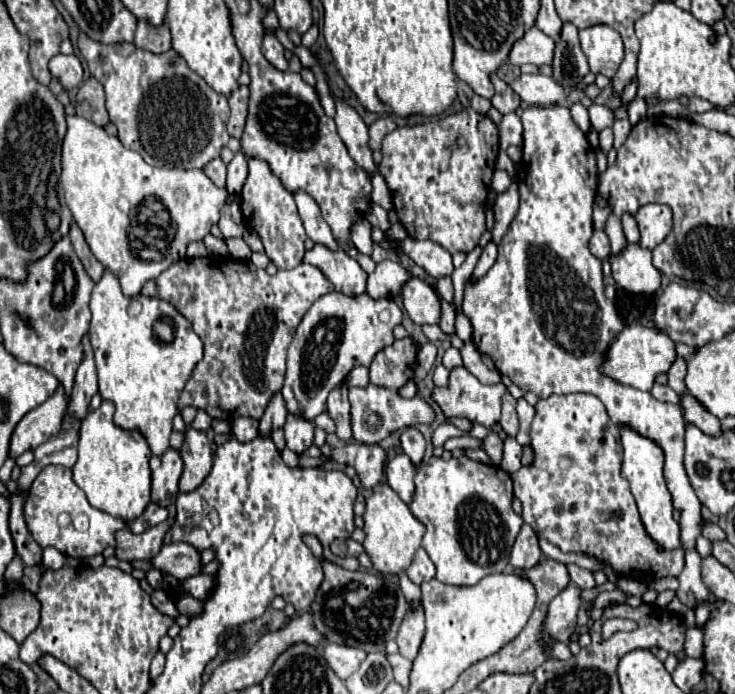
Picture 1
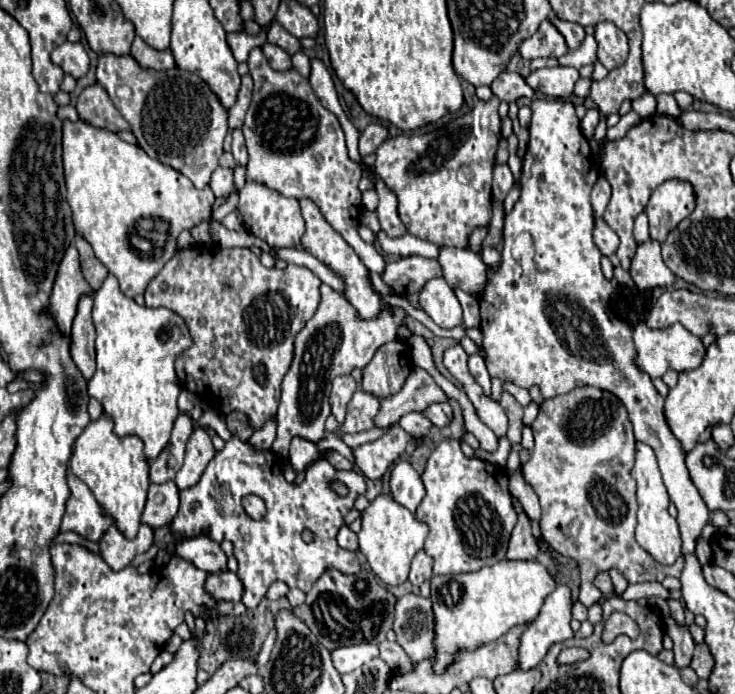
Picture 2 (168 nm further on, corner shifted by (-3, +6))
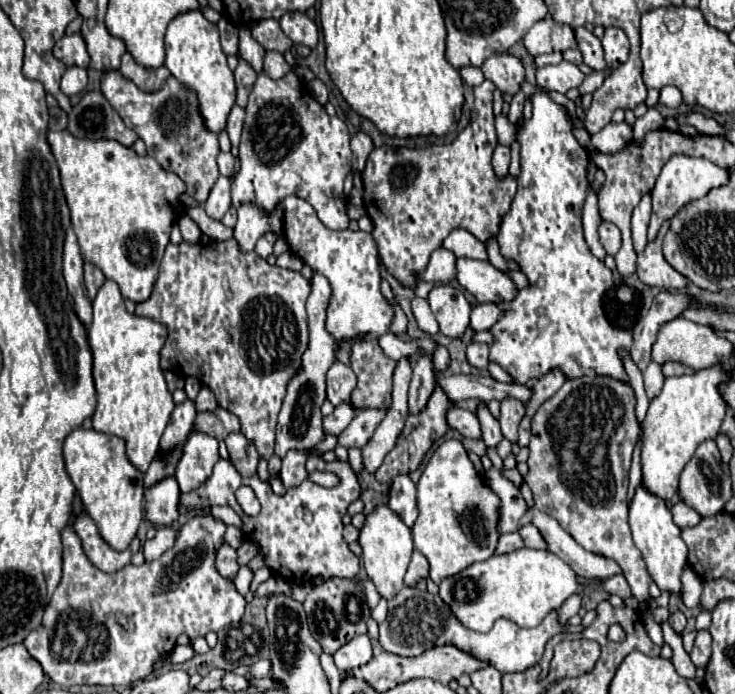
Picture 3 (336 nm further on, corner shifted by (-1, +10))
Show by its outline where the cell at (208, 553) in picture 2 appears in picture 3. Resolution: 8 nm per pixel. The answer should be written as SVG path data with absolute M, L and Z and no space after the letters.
M220 545L218 553L216 553L216 569L222 577L232 579L238 571L238 561L236 561L236 551L230 545Z

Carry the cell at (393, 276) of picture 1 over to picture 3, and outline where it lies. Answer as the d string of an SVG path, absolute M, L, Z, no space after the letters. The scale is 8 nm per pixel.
M436 249L422 273L416 273L418 281L450 283L456 277L456 255L446 249Z

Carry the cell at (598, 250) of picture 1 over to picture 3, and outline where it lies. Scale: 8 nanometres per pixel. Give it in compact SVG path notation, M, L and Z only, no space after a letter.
M602 222L598 229L599 239L602 247L608 255L616 255L622 245L622 238L619 229L612 223Z

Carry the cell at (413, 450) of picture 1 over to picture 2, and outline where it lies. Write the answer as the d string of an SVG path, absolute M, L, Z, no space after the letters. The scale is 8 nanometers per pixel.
M412 411L412 413L408 413L408 415L404 415L404 417L400 419L400 427L402 427L408 435L412 435L412 437L424 437L424 435L430 431L432 423L430 423L430 419L428 419L424 413Z

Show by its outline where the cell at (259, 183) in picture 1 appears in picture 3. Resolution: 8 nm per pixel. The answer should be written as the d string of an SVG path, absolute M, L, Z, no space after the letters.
M246 203L238 207L238 223L234 227L234 239L238 241L242 251L252 251L256 241L266 233L282 233L282 217L284 205L278 203L272 211L258 209L254 203Z

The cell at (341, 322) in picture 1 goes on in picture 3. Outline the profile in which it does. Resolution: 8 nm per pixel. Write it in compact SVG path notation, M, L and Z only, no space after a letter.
M314 273L314 277L312 277L312 293L310 293L308 303L306 303L310 339L308 339L306 353L302 355L300 369L298 369L298 373L288 383L286 397L284 397L284 403L282 403L282 411L278 415L276 449L274 449L274 453L278 457L284 457L290 449L316 447L326 437L326 433L322 429L320 407L326 401L326 373L328 373L330 365L334 365L334 361L336 361L336 349L340 345L326 331L326 309L328 309L328 301L330 301L330 283L320 273Z

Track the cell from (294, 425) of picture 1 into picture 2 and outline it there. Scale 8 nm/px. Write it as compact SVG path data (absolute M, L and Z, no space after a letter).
M302 437L292 439L292 443L290 443L290 463L292 463L296 473L306 471L310 463L314 463L316 459L322 459L322 457L326 457L324 451L320 451L310 441L304 441Z

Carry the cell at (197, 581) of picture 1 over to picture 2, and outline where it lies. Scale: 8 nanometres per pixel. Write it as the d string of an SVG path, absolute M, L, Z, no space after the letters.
M224 571L224 573L212 573L206 581L206 589L208 593L212 593L218 601L234 601L238 603L244 595L244 585L240 581L240 577L232 571Z

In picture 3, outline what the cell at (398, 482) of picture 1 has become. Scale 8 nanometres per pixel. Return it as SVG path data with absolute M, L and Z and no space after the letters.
M398 475L392 485L390 485L390 497L388 497L388 507L408 525L412 527L418 509L416 509L416 485L410 479L410 475Z

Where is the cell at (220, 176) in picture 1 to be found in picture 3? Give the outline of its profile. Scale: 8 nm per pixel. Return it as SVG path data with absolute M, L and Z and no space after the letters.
M220 175L208 195L208 201L204 203L204 209L210 217L222 219L228 207L230 207L230 179Z

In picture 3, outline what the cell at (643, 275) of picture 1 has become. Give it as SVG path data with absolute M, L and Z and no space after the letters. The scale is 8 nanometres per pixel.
M664 221L654 241L646 245L646 249L638 255L636 273L642 283L648 287L658 287L666 291L678 291L686 287L688 279L680 275L674 267L668 265L668 261L662 255L663 238L670 227L670 221Z

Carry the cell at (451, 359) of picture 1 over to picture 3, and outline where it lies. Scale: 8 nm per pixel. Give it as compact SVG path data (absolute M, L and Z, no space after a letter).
M482 403L476 409L476 417L480 421L482 427L482 439L486 443L486 447L496 447L502 441L502 431L500 431L500 421L490 413L488 405Z

